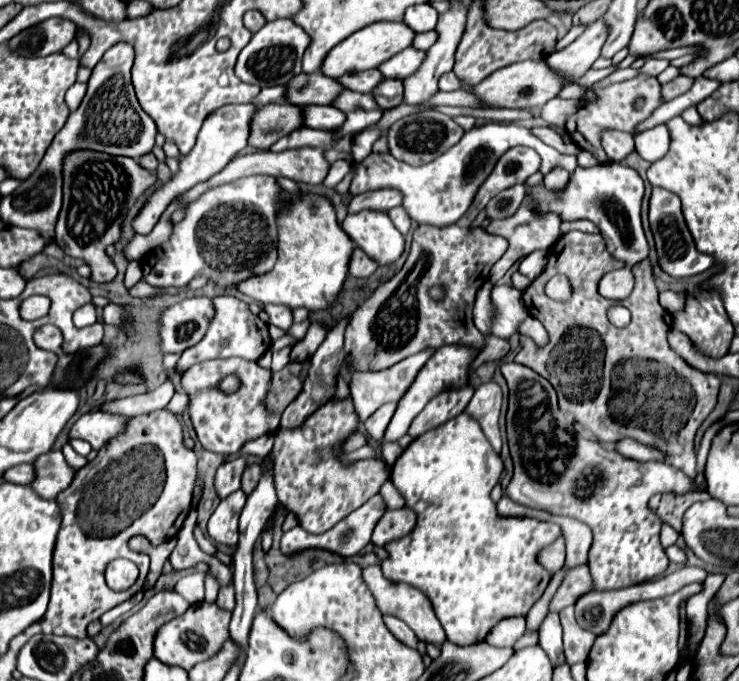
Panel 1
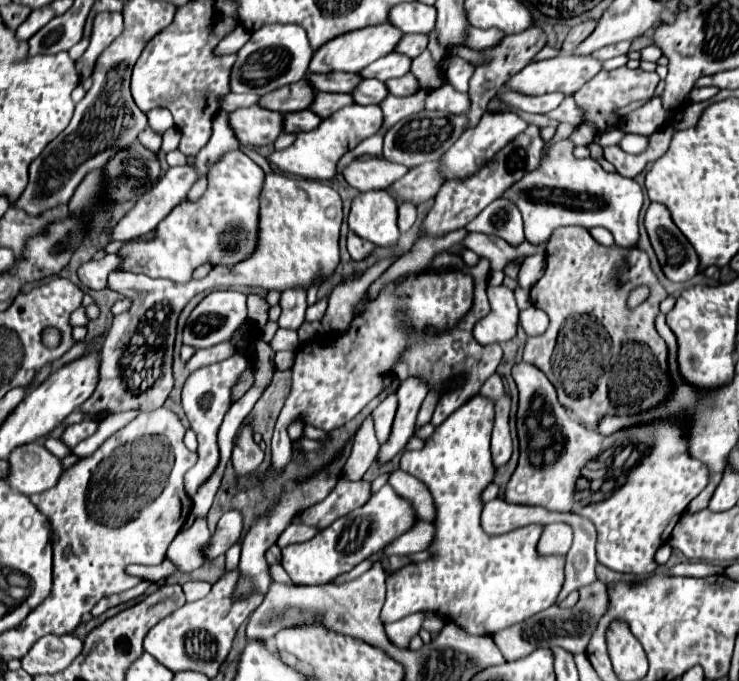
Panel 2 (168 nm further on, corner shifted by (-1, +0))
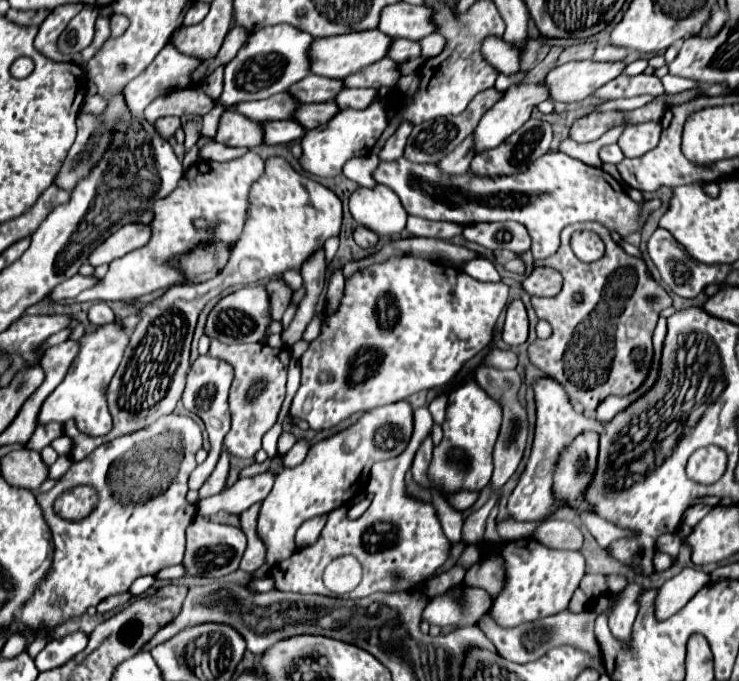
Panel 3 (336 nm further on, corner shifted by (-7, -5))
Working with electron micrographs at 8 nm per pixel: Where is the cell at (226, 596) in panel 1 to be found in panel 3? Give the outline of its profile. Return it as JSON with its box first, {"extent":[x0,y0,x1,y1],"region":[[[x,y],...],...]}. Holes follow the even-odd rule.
{"extent":[257,400,413,566],"region":[[[399,400],[387,406],[367,410],[357,424],[351,428],[311,446],[307,458],[295,468],[281,468],[281,458],[273,460],[271,468],[277,472],[273,490],[261,502],[257,534],[267,548],[265,562],[275,566],[287,560],[295,550],[297,528],[319,514],[329,514],[331,510],[353,500],[367,482],[369,470],[377,460],[387,460],[399,456],[413,432],[413,408],[407,400]],[[365,478],[365,480],[363,480]]]}

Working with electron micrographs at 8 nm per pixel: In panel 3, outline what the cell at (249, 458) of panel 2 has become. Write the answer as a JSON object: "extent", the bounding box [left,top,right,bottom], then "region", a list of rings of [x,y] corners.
{"extent":[211,340,289,458],"region":[[[219,340],[211,342],[211,358],[225,360],[235,368],[235,380],[229,392],[229,410],[231,410],[231,430],[225,436],[223,446],[235,458],[255,458],[261,450],[263,434],[277,422],[281,404],[285,400],[285,382],[289,366],[289,348],[269,348],[267,344],[237,344],[227,346]]]}

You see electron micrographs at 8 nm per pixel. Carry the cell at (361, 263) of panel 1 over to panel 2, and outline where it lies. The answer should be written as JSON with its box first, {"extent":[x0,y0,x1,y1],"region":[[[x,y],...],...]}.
{"extent":[347,231,375,261],"region":[[[349,231],[349,235],[347,235],[347,249],[349,249],[349,253],[351,253],[351,257],[355,261],[361,261],[375,249],[375,245],[365,241],[365,239],[361,239],[361,237],[357,237],[353,231]]]}

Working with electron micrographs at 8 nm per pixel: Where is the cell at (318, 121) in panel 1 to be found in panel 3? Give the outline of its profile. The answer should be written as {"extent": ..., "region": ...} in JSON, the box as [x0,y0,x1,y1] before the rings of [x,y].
{"extent":[263,120,305,144],"region":[[[275,120],[263,122],[265,128],[265,144],[289,144],[299,140],[305,134],[305,128],[297,124],[297,120]]]}

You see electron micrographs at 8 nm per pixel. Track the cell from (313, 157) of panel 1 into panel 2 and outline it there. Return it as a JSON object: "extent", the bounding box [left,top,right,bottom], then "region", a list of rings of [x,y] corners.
{"extent":[269,105,383,179],"region":[[[347,105],[341,111],[335,111],[329,119],[323,119],[323,123],[307,133],[299,133],[295,143],[283,151],[275,151],[269,155],[269,161],[275,163],[281,171],[299,175],[305,179],[331,179],[337,171],[339,159],[355,149],[363,139],[375,135],[383,125],[383,113],[379,105]]]}

